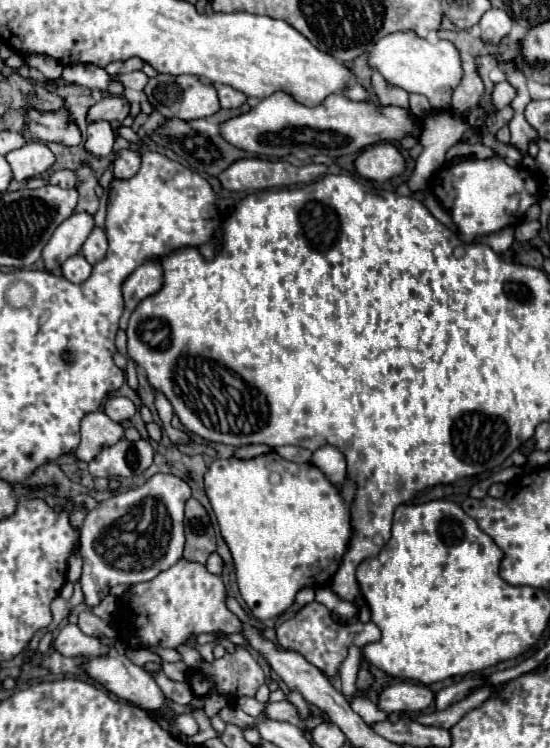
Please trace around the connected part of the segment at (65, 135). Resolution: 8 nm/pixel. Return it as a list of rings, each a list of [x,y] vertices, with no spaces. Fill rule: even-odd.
[[[67,108],[59,112],[39,114],[37,110],[27,112],[29,130],[25,132],[27,140],[45,140],[45,142],[61,142],[65,146],[75,146],[81,142],[81,134],[73,122],[67,118]]]

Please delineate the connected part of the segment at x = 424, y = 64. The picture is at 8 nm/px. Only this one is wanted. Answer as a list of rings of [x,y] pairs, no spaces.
[[[395,32],[381,38],[375,44],[373,52],[369,54],[369,64],[375,70],[379,70],[385,76],[385,80],[391,82],[393,86],[427,96],[435,110],[449,106],[453,90],[463,80],[461,54],[453,42],[449,40],[429,42],[425,38],[417,38],[413,32]]]

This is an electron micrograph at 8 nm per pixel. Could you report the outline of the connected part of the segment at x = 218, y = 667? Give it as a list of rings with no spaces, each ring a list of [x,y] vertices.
[[[237,646],[235,654],[225,654],[213,664],[203,664],[203,670],[191,674],[189,684],[195,696],[205,696],[207,690],[215,688],[221,694],[229,694],[231,700],[239,696],[255,696],[257,688],[265,682],[261,666],[251,658],[251,654]]]

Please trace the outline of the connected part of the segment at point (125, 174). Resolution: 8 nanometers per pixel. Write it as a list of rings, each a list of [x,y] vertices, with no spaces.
[[[121,150],[113,162],[113,170],[115,170],[115,178],[117,180],[129,180],[137,174],[141,164],[141,156],[139,152],[133,150]]]

